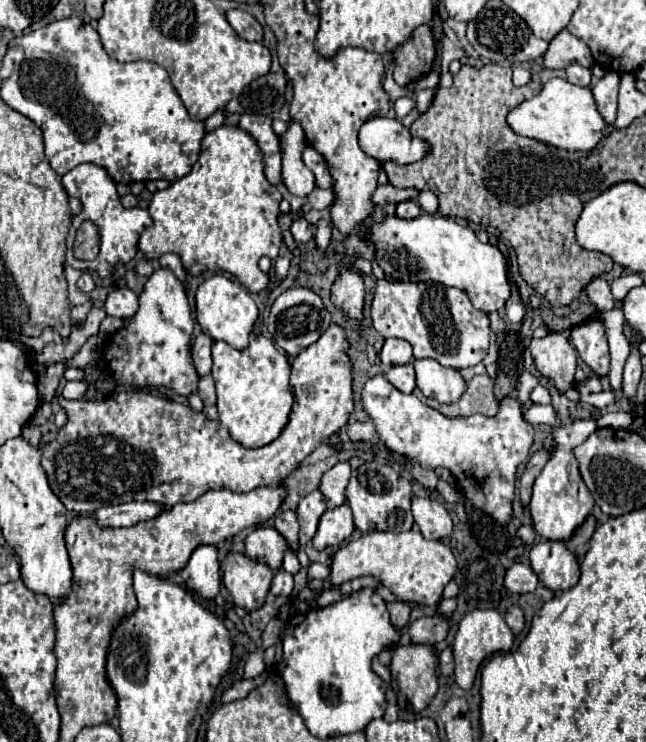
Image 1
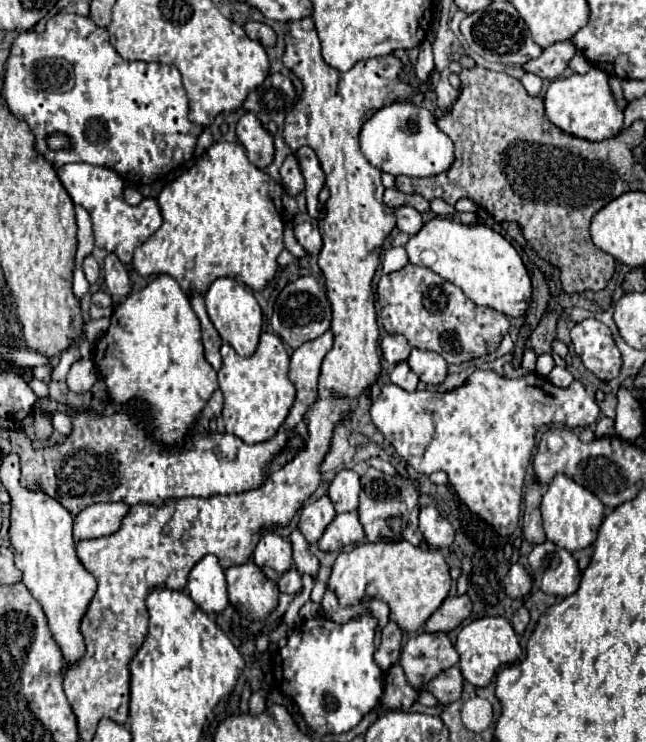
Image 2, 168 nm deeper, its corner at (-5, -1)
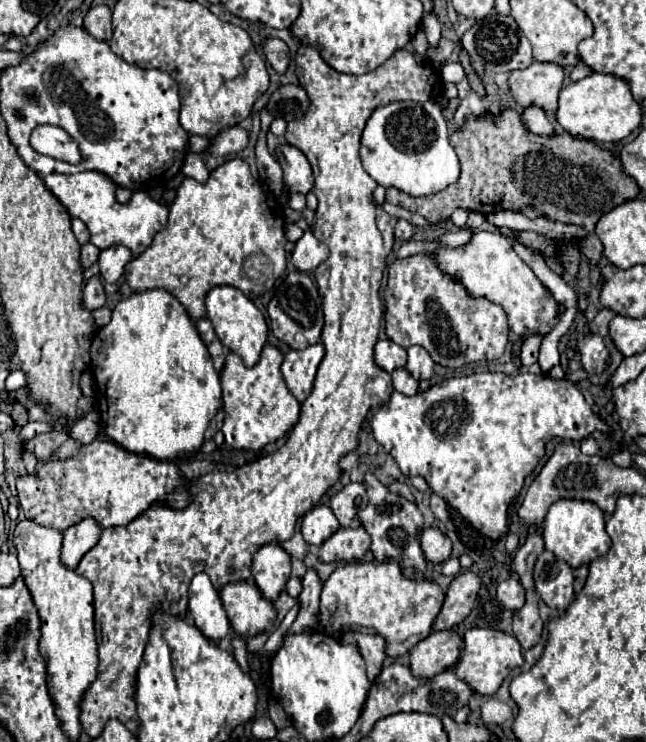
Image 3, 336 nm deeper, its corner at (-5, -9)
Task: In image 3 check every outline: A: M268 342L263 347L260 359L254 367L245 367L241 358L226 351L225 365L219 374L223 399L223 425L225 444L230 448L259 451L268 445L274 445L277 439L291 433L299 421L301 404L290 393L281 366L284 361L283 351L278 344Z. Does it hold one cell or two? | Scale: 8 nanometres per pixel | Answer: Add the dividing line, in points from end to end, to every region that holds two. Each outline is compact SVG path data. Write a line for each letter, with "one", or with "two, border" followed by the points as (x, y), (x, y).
A: one

